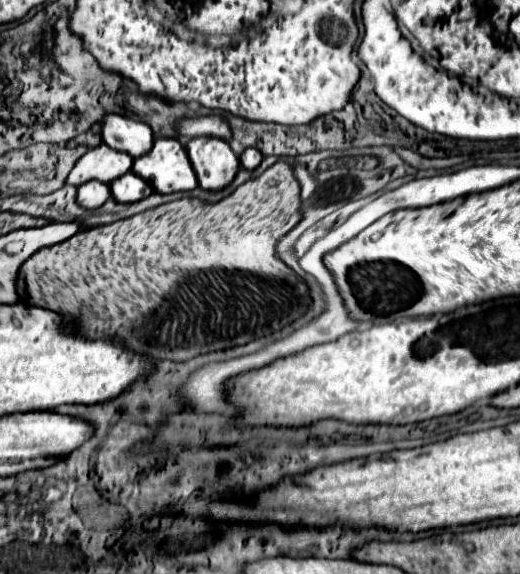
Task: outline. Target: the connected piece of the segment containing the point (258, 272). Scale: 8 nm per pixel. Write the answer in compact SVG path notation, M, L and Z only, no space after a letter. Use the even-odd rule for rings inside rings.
M277 161L273 167L265 169L259 177L245 181L231 195L227 195L225 199L221 199L221 201L217 201L213 205L205 203L205 201L201 201L197 197L183 197L179 201L165 203L165 205L159 205L159 207L155 207L151 211L133 215L129 219L121 219L121 221L115 221L115 223L109 223L109 225L91 227L87 231L81 231L81 233L73 235L67 241L61 241L61 243L51 245L51 247L43 247L41 251L33 253L23 263L21 271L23 271L27 293L31 297L29 303L77 319L79 327L81 327L81 333L85 337L91 337L91 339L121 337L131 349L147 353L147 355L151 355L155 359L189 361L189 359L193 359L197 355L203 355L203 353L231 349L231 347L237 347L237 345L245 345L245 343L249 343L253 339L271 335L271 333L281 331L283 327L291 325L301 315L305 315L305 311L313 303L311 297L309 297L309 285L295 271L291 271L289 265L285 265L275 255L275 245L279 243L279 239L283 235L287 235L301 219L303 219L303 213L301 213L301 187L299 187L299 181L295 177L295 171L285 161Z

